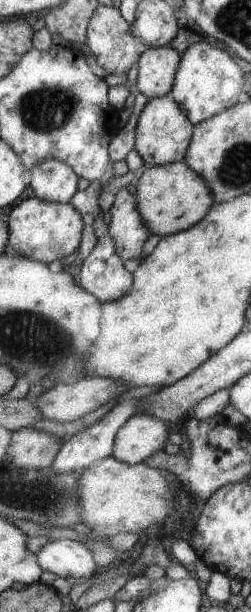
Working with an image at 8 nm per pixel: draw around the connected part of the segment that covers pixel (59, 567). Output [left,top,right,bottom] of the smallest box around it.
[37,539,96,579]

